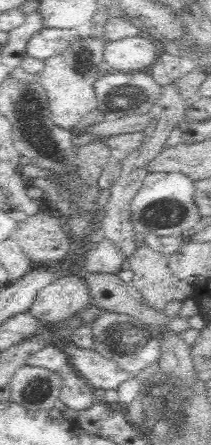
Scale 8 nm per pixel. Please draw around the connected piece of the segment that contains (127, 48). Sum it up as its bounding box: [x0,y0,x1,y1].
[103,35,159,73]

